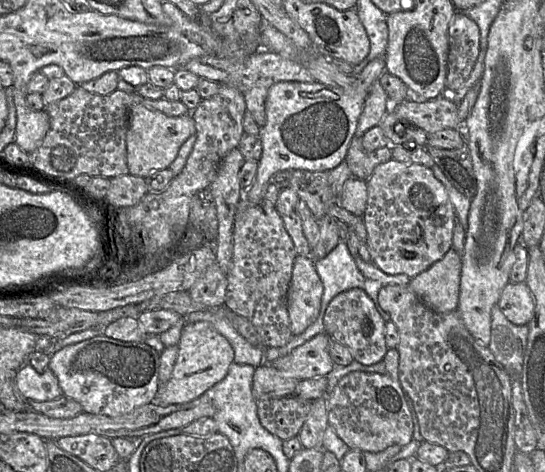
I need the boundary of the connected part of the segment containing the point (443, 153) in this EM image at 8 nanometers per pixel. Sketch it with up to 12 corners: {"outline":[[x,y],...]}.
{"outline":[[467,143],[425,148],[450,183],[472,200],[477,179]]}

